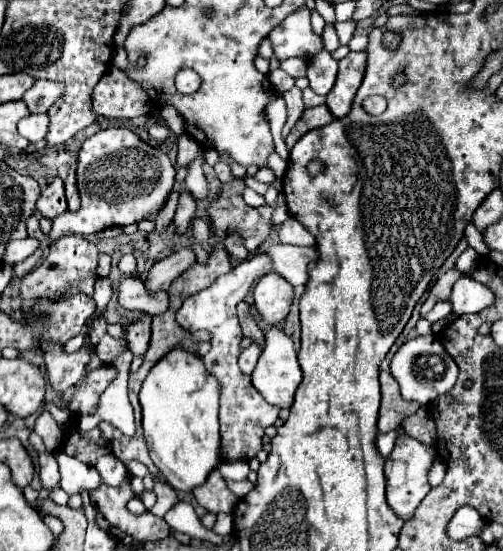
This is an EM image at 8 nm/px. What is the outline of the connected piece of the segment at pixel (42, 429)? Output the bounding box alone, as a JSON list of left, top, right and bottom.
[35,411,61,451]

